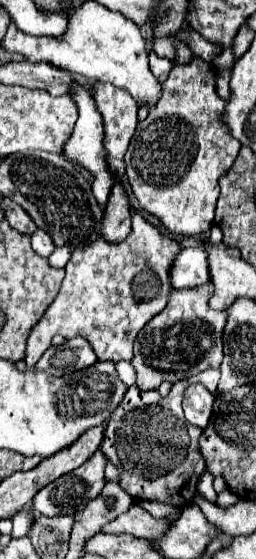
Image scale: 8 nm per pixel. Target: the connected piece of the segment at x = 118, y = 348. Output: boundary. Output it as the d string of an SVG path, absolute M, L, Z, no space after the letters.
M129 205L129 211L133 229L125 241L109 245L99 237L91 245L71 253L59 295L45 311L45 317L41 317L41 321L31 329L25 357L25 365L29 369L33 369L49 349L55 335L65 339L77 335L85 337L101 361L129 361L133 357L133 341L137 333L167 305L173 291L169 285L169 267L181 247L175 239L169 239L145 221L133 205Z

